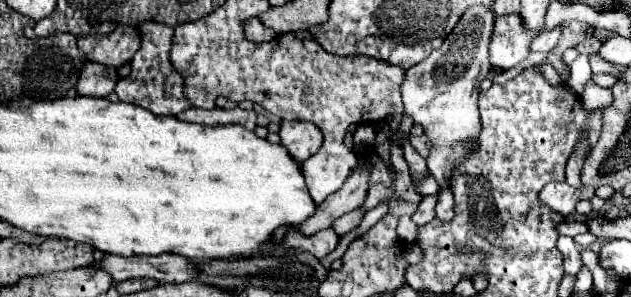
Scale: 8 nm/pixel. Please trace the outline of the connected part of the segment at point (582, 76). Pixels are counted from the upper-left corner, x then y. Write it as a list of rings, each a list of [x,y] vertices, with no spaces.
[[[578,56],[572,66],[570,66],[570,72],[572,72],[572,80],[568,82],[568,86],[572,90],[576,90],[578,94],[582,94],[582,88],[584,84],[590,80],[590,62],[588,62],[588,56]]]

